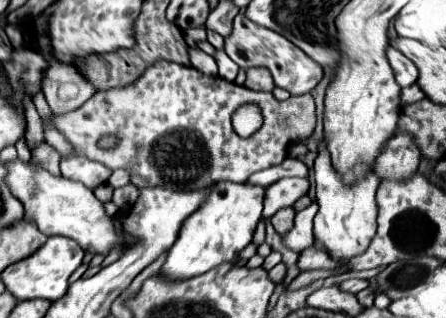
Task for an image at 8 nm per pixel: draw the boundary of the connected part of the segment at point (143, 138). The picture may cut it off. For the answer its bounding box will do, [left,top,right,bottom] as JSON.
[43,61,315,191]

